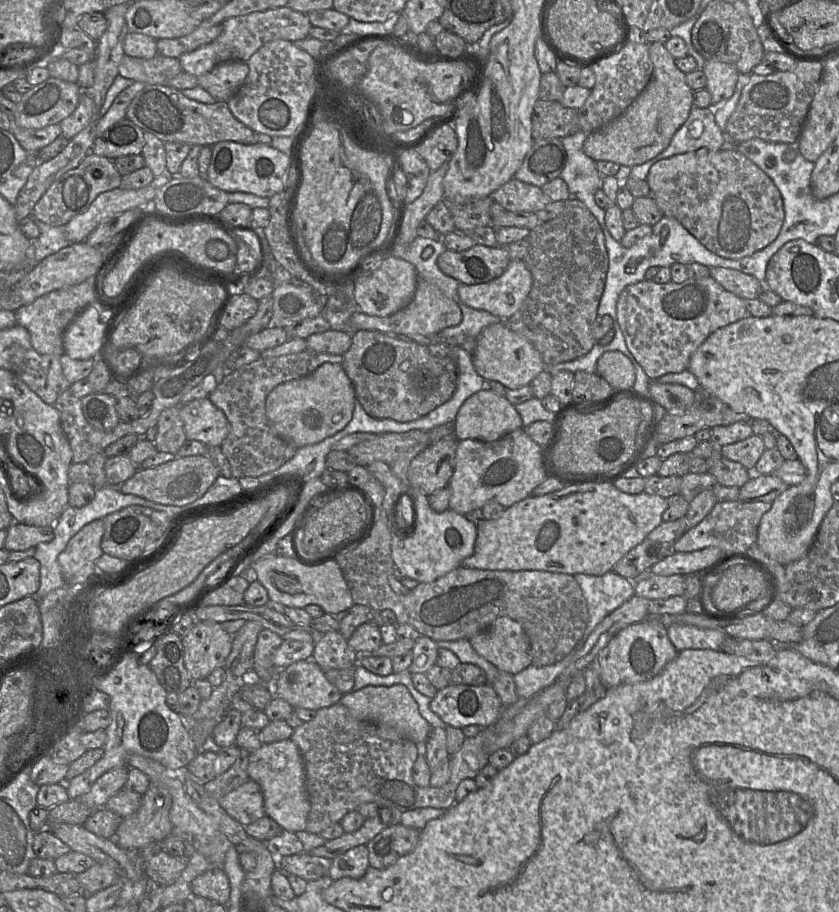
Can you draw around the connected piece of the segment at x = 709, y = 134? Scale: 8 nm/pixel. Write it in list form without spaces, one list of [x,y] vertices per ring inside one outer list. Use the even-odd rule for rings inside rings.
[[[692,107],[687,120],[673,135],[668,147],[664,151],[659,153],[657,156],[650,159],[649,161],[640,165],[632,166],[630,176],[640,180],[646,180],[652,165],[661,159],[669,158],[671,156],[678,154],[695,151],[700,148],[707,148],[709,150],[716,151],[721,149],[723,144],[724,144],[724,138],[722,136],[719,126],[715,121],[714,109]]]

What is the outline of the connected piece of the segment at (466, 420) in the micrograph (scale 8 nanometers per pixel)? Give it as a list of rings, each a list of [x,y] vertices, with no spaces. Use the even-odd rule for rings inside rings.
[[[488,385],[465,400],[454,421],[454,433],[458,440],[495,441],[520,428],[524,428],[524,425],[515,406],[505,395],[495,393]]]

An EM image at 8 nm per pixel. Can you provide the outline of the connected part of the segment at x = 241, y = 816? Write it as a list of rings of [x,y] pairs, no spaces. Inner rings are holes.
[[[253,780],[245,782],[217,801],[230,817],[243,826],[266,815],[261,787]]]

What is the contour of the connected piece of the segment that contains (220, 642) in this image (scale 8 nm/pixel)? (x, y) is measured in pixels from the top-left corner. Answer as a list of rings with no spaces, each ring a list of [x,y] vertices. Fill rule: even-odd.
[[[213,620],[197,621],[181,640],[184,665],[193,680],[205,679],[214,669],[224,667],[232,647],[232,635]]]

